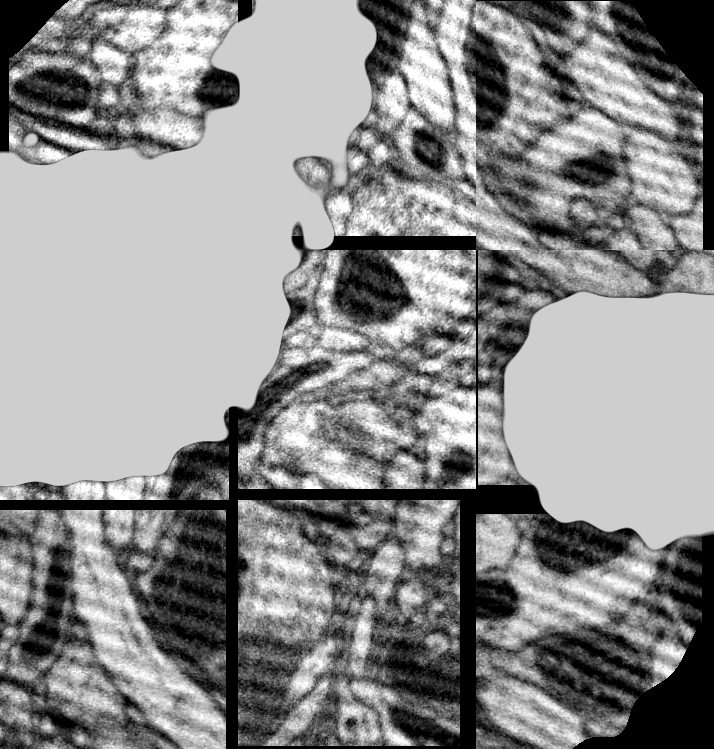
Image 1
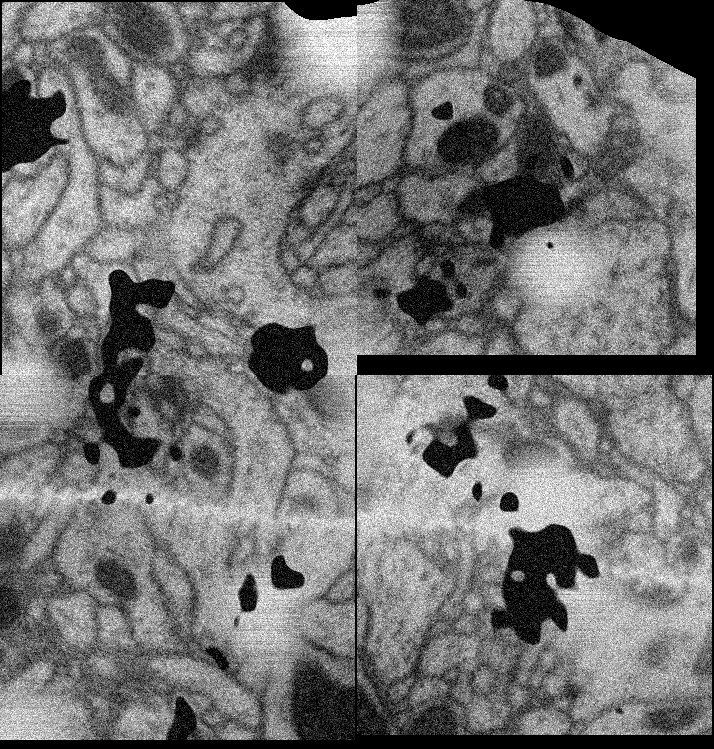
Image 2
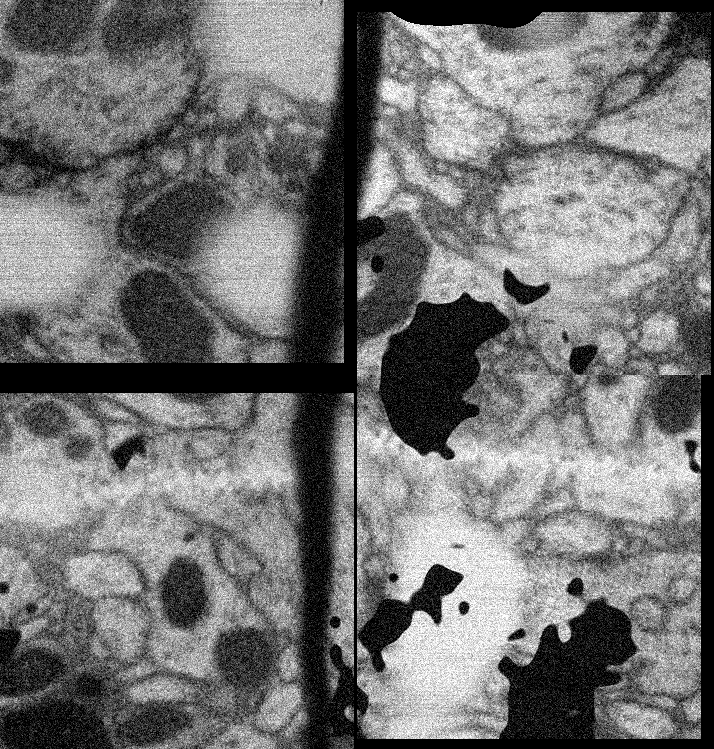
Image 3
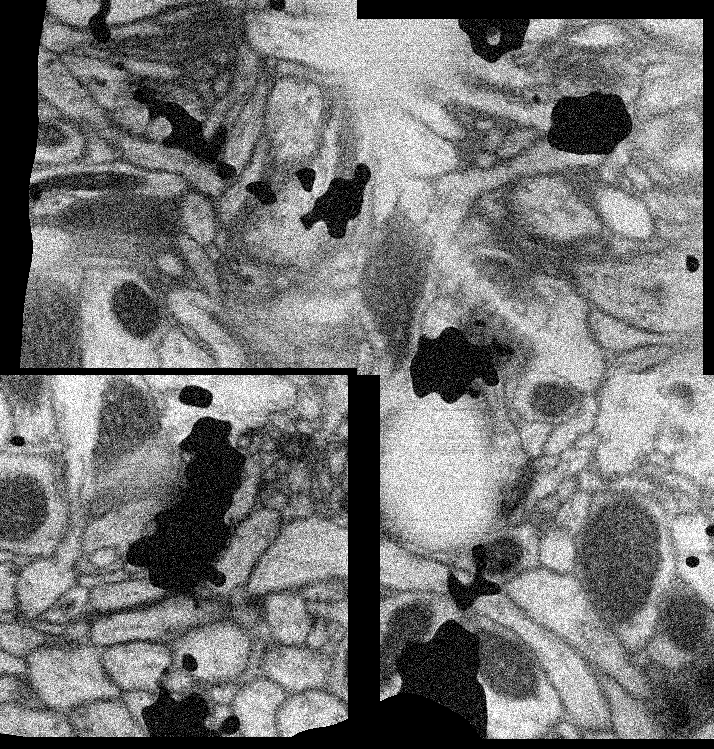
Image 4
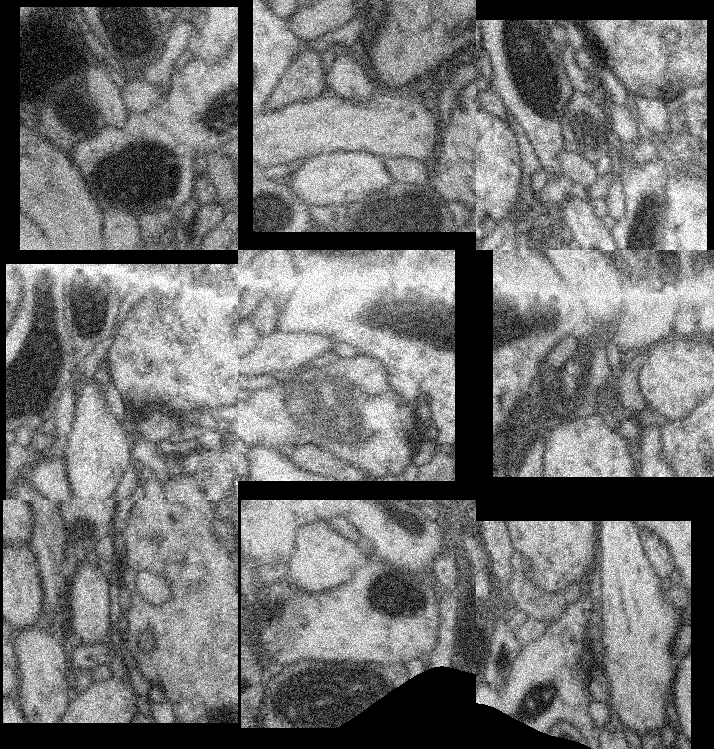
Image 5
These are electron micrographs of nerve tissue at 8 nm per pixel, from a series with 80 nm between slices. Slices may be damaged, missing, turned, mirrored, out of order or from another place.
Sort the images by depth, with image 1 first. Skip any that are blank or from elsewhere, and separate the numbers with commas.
1, 4, 5, 3, 2

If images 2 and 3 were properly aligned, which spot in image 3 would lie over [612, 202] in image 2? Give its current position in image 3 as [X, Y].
[692, 240]

